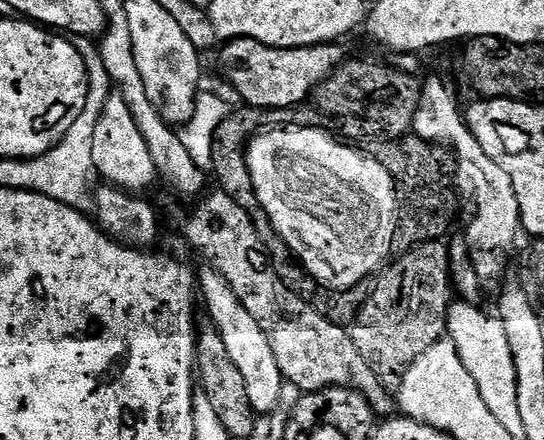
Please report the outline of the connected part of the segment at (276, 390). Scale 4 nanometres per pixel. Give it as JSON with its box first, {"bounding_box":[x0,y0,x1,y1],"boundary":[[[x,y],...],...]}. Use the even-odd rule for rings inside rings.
{"bounding_box":[201,268,285,415],"boundary":[[[210,268],[204,270],[204,274],[201,274],[201,282],[202,285],[203,282],[207,285],[207,310],[211,313],[212,318],[210,321],[219,331],[221,340],[225,340],[225,349],[228,350],[233,364],[237,364],[237,369],[240,370],[241,376],[245,379],[245,388],[249,388],[249,404],[253,404],[256,415],[273,412],[279,407],[281,390],[285,381],[281,368],[277,366],[277,356],[273,354],[269,340],[265,340],[265,332],[261,332],[261,324],[257,324],[257,320],[253,320],[253,316],[249,316],[249,312],[245,312],[241,300],[237,300],[237,296],[233,292],[233,288],[229,288],[227,281],[216,270]]]}

